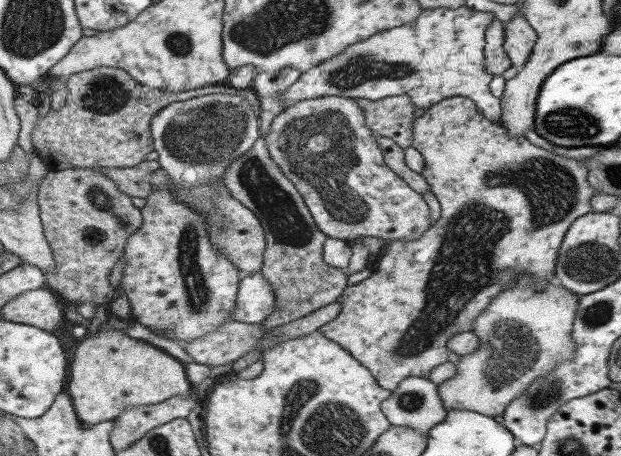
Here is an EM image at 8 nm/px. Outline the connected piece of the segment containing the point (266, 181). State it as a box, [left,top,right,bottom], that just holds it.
[222,136,347,330]

